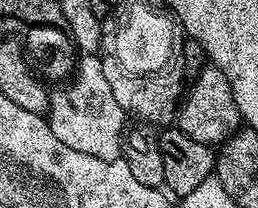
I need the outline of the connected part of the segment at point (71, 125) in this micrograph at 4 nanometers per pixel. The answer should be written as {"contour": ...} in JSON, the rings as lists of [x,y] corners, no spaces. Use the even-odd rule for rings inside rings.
{"contour":[[[83,55],[71,80],[51,89],[46,119],[50,130],[54,130],[54,138],[72,150],[102,161],[121,159],[126,113],[118,106],[117,96],[112,84],[106,80],[103,59],[99,55]]]}

